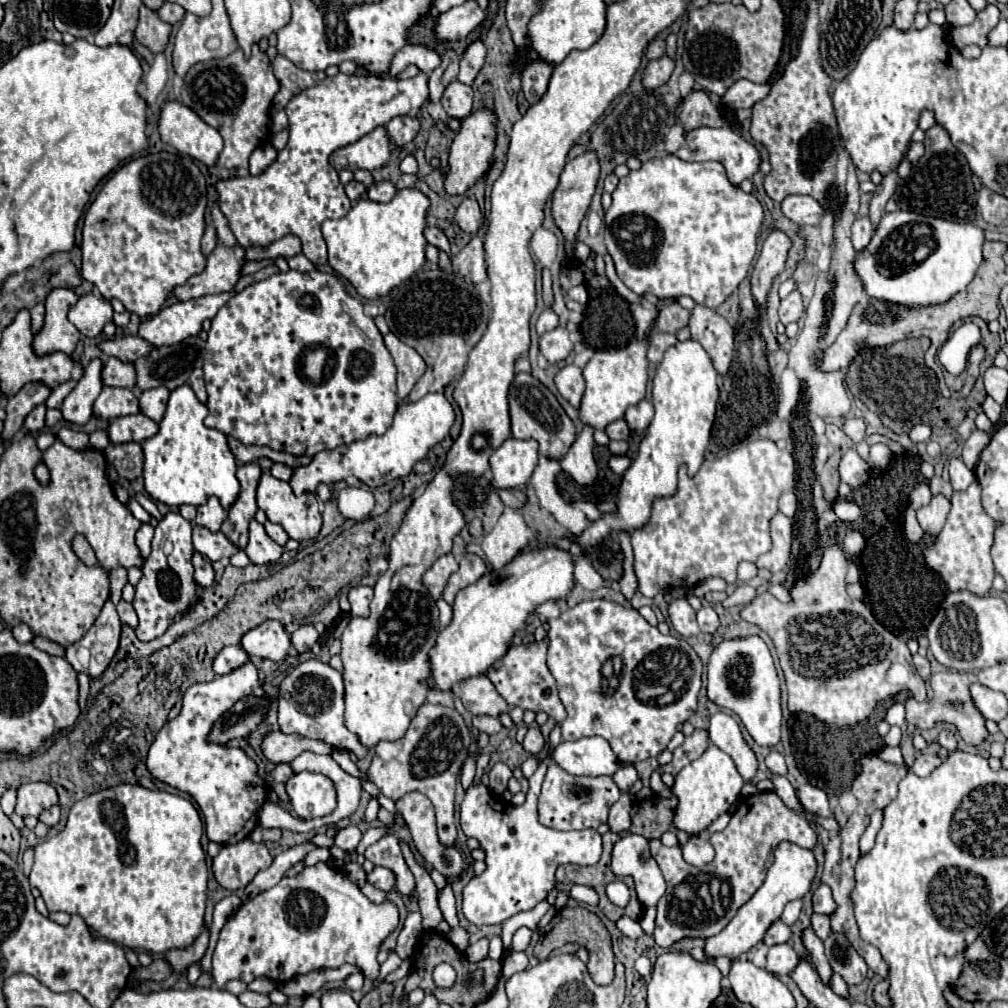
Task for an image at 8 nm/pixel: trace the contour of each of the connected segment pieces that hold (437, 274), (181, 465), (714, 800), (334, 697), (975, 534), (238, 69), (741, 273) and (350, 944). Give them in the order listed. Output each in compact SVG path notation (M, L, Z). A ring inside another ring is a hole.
M439 267L421 269L409 281L395 287L385 321L391 333L411 345L427 363L425 375L409 393L409 401L417 401L429 391L443 391L451 379L457 379L465 371L469 351L479 343L487 327L477 287L465 277Z
M185 383L171 391L159 431L141 443L145 453L145 491L165 505L201 505L209 495L219 497L221 505L229 509L239 495L235 477L235 457L229 451L227 439L221 431L205 427L203 419L207 407L195 397L193 389Z
M709 745L707 751L699 759L695 759L687 767L683 767L679 771L679 775L675 777L673 793L679 799L679 803L675 807L673 827L683 829L685 833L689 833L693 837L699 837L703 831L707 831L707 827L719 815L729 811L729 807L737 801L743 785L745 785L745 781L739 775L739 771L735 769L733 759L725 751L721 751L719 747Z
M309 659L299 663L281 683L279 691L279 727L283 733L301 735L307 739L317 739L333 749L355 753L357 759L367 755L367 747L359 741L355 733L351 733L343 723L343 679L341 673L331 665L321 663L317 659Z
M971 483L967 491L953 493L951 511L943 531L937 535L933 547L925 549L927 565L937 571L951 591L967 589L977 595L987 595L991 589L991 581L995 577L993 561L989 557L989 549L993 545L993 519L989 519L981 507L981 487L979 483Z
M255 45L249 59L245 59L243 51L237 49L225 59L211 59L193 65L185 75L185 85L181 89L179 101L191 107L205 123L221 133L225 147L219 155L217 165L225 169L247 169L251 153L267 139L269 109L277 91L279 83L273 75L271 61Z
M667 155L643 163L639 171L631 171L619 181L613 191L613 203L605 213L605 245L613 257L619 279L633 293L653 293L655 297L687 295L699 305L717 309L747 277L757 251L761 223L761 203L751 193L731 185L725 179L721 163L685 163L675 155Z
M317 863L313 867L305 867L295 877L283 877L275 887L249 899L235 911L235 915L227 919L213 953L213 979L221 989L229 979L251 983L257 977L267 977L275 983L285 983L309 971L335 969L343 963L359 965L363 975L373 979L379 975L377 947L397 927L397 923L399 913L389 901L383 901L381 905L371 903L345 875L327 867L325 863ZM311 893L315 893L319 899L311 899Z

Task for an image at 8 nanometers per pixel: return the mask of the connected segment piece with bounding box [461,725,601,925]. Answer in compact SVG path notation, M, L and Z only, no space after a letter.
M555 725L549 733L547 757L539 763L539 769L531 775L531 787L527 791L527 801L521 807L515 807L509 801L501 801L501 799L497 801L483 783L471 785L465 793L465 799L461 803L461 829L467 837L475 837L479 841L479 849L485 853L485 865L487 865L487 869L479 877L473 877L463 889L463 915L473 925L499 925L505 919L513 917L515 913L533 909L537 903L547 899L549 891L555 889L555 885L557 885L555 883L555 869L561 863L593 865L601 857L601 835L597 833L597 829L557 831L557 829L549 829L539 823L537 801L539 801L539 793L541 793L541 783L545 779L547 765L551 761L549 759L551 751L559 743L561 743L561 729L559 729L559 725Z

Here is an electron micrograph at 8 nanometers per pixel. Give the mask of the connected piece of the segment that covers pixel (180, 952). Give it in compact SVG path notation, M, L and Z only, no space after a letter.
M203 929L199 933L199 937L189 945L189 947L183 947L183 949L171 949L165 953L165 959L173 965L173 969L177 973L183 973L185 967L189 967L191 963L199 961L207 949L207 943L209 943L209 931Z

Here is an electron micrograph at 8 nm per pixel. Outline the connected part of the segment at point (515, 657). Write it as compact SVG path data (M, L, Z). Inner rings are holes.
M549 639L543 641L533 641L533 643L521 643L521 645L509 645L507 653L497 659L493 663L493 667L485 673L489 677L489 681L495 685L497 693L507 701L509 707L521 707L521 709L529 709L529 711L545 711L551 719L555 719L557 723L561 723L567 715L561 699L557 697L557 685L555 679L551 675L551 671L545 665L545 657L547 657L547 647L549 647Z

